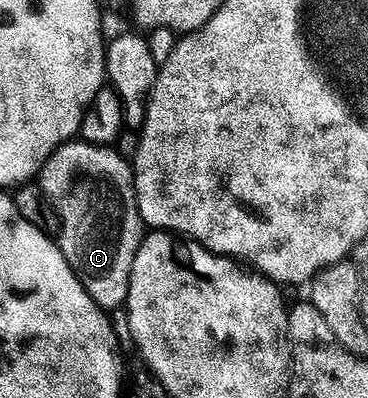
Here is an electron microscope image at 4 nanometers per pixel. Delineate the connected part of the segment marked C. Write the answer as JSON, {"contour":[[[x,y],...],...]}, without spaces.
{"contour":[[[71,139],[65,141],[56,151],[52,151],[52,155],[42,164],[36,183],[45,191],[46,198],[50,201],[56,225],[58,221],[56,240],[60,251],[64,259],[68,259],[84,291],[88,291],[88,295],[92,295],[94,302],[104,310],[123,308],[132,275],[132,259],[136,259],[136,251],[144,236],[144,224],[137,209],[131,162],[123,157],[117,148]]]}

